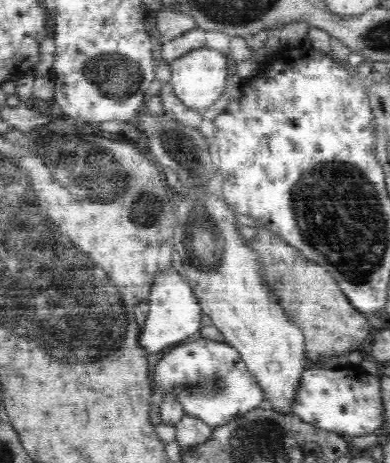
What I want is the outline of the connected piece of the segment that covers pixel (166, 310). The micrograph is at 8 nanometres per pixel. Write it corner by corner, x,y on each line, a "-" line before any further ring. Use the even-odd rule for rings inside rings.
174,268
161,269
154,274
149,298
149,312
145,324
141,327
139,343
147,349
147,355
160,355
167,348
171,348
191,339
201,328
202,310
195,291
187,283
183,272

